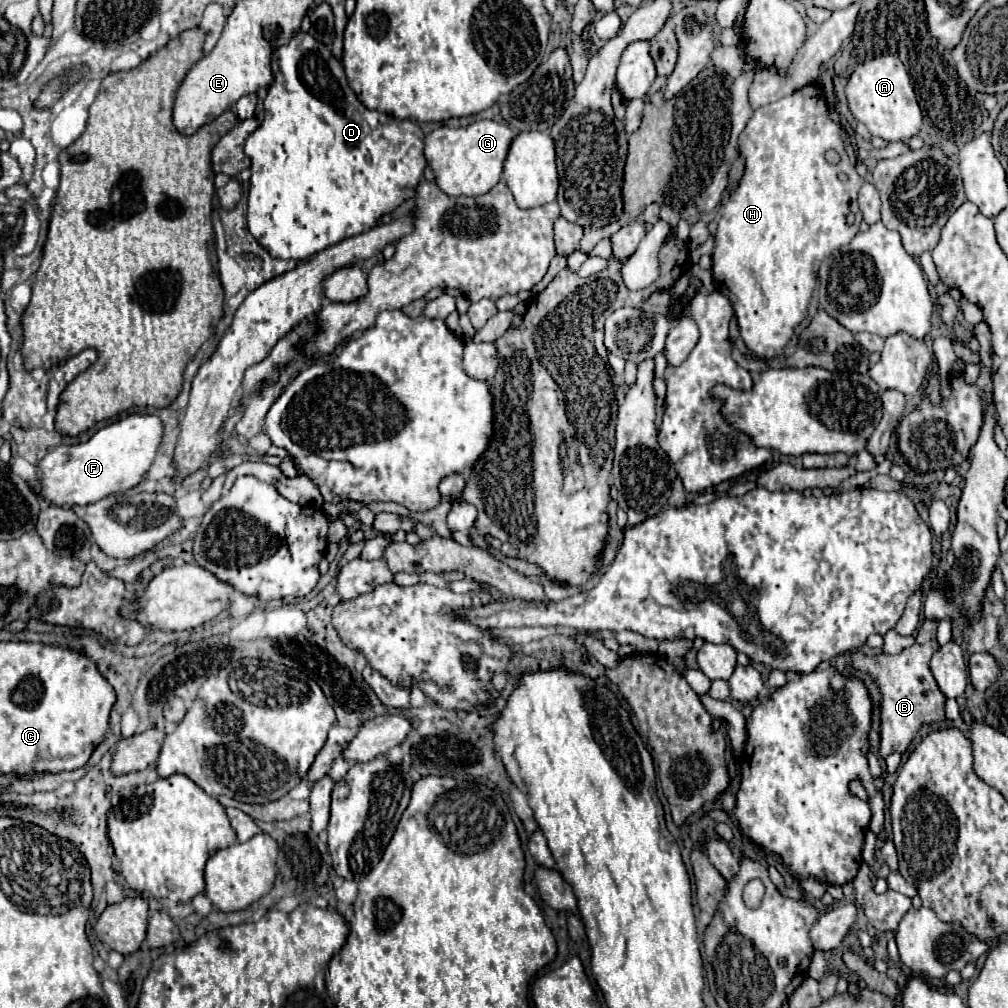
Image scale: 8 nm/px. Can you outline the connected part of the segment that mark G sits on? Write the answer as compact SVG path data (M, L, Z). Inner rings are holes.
M478 120L460 128L436 128L424 140L424 154L436 172L436 186L448 196L482 196L490 192L502 178L512 136L516 136L512 128L494 120Z

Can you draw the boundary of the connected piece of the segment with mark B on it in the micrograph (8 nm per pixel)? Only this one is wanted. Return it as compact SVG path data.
M924 620L916 644L912 648L902 650L900 654L878 654L878 656L866 656L862 652L852 652L852 664L856 670L870 676L878 690L880 690L880 756L886 758L892 752L906 752L912 744L914 736L924 724L942 722L946 696L936 688L936 680L932 680L932 670L928 668L928 660L938 648L936 642L936 626L938 622Z

